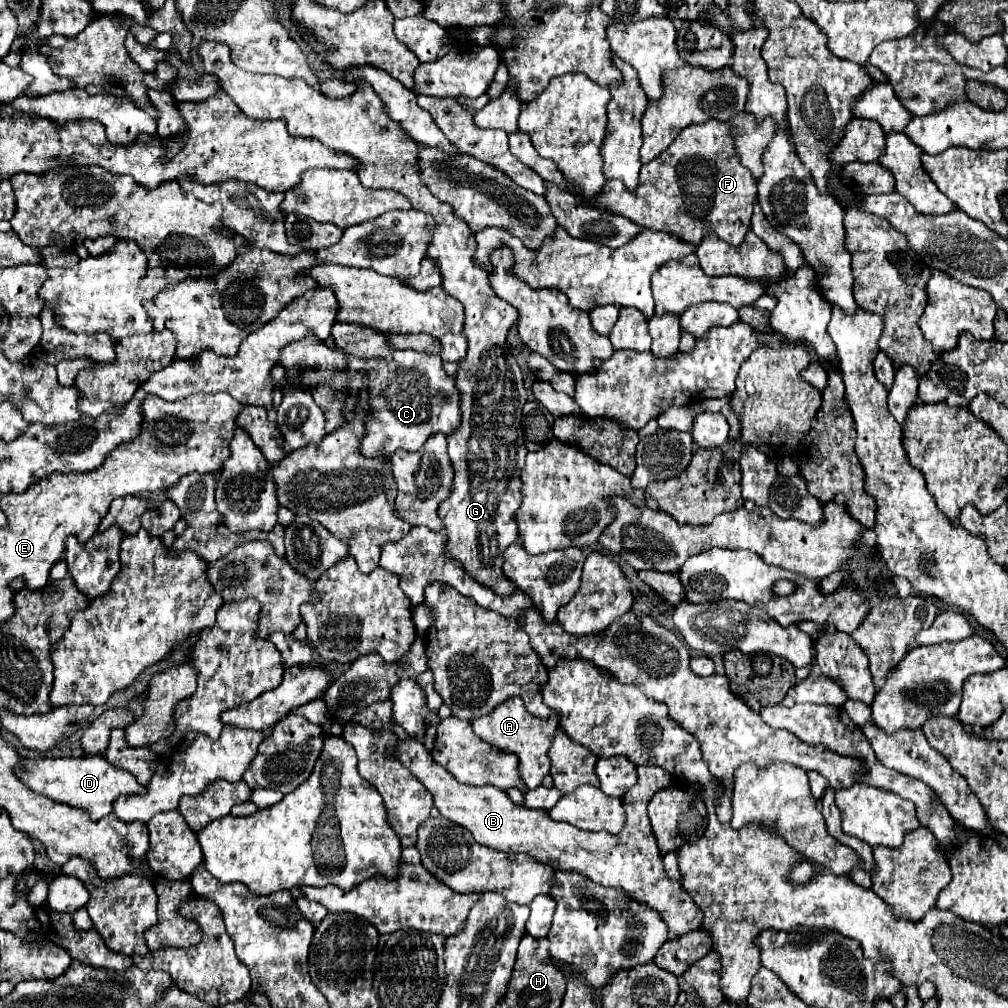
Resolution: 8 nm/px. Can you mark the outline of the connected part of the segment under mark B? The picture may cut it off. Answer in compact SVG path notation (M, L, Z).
M386 699L372 703L370 707L354 715L350 721L370 727L374 731L388 729L390 733L394 733L398 737L394 757L430 791L430 795L434 797L434 807L440 811L440 815L452 823L466 827L480 845L504 853L528 853L530 857L550 865L552 869L564 869L564 871L578 869L598 885L622 887L632 899L638 899L640 903L654 907L666 921L672 937L686 935L702 925L702 911L698 909L698 905L690 899L690 895L686 895L686 891L678 881L666 877L662 865L662 853L656 845L656 837L652 833L646 815L646 807L654 797L654 791L660 791L662 787L666 787L666 783L672 783L666 771L652 765L638 767L638 783L630 787L630 791L626 791L626 795L622 797L626 809L624 829L618 835L610 835L608 831L592 833L578 829L570 823L554 821L544 809L518 807L510 801L508 793L496 787L466 787L458 783L448 771L442 771L442 767L438 767L438 763L432 761L432 755L428 753L426 747L422 747L422 743L410 739L410 735L406 735L402 727L392 725L390 715L392 715L392 705Z

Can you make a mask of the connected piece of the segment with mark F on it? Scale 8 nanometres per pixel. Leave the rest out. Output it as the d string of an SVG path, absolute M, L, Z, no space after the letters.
M708 119L688 125L660 157L642 165L640 183L634 191L628 191L622 181L608 179L594 197L594 207L616 211L644 229L674 235L684 243L698 245L702 235L712 231L728 245L738 245L750 229L756 199L756 181L740 163L732 139L732 123Z

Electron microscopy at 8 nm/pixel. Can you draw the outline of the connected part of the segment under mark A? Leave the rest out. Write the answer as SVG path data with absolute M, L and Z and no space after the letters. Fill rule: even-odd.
M510 697L504 703L500 703L492 713L488 713L480 719L474 719L472 729L482 741L488 741L490 745L494 745L498 749L504 749L504 751L518 755L520 775L526 781L528 789L536 789L542 783L542 779L548 775L548 769L550 769L548 749L550 749L550 743L554 739L554 731L558 729L556 717L538 719L526 711L520 697Z

